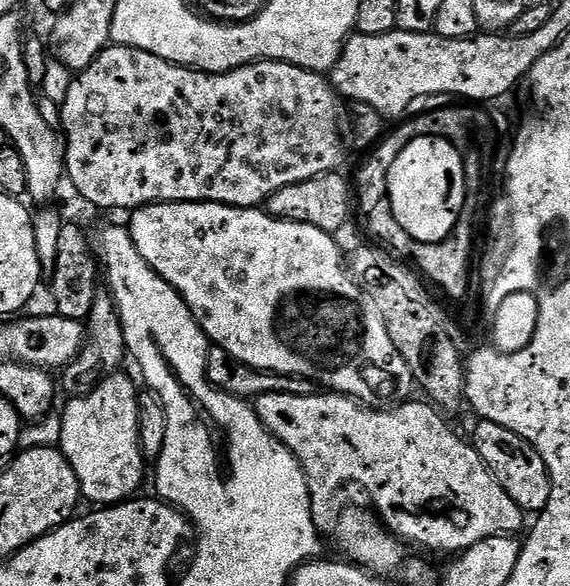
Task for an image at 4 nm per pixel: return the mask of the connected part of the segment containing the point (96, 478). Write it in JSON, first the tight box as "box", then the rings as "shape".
{"box":[58,373,145,505],"shape":[[[116,373],[103,381],[93,393],[80,399],[71,399],[63,411],[63,424],[59,427],[58,446],[63,456],[73,465],[77,473],[79,489],[84,500],[91,505],[114,505],[125,503],[140,494],[139,486],[143,483],[143,463],[145,456],[143,446],[139,443],[139,397],[135,383],[124,373]]]}

